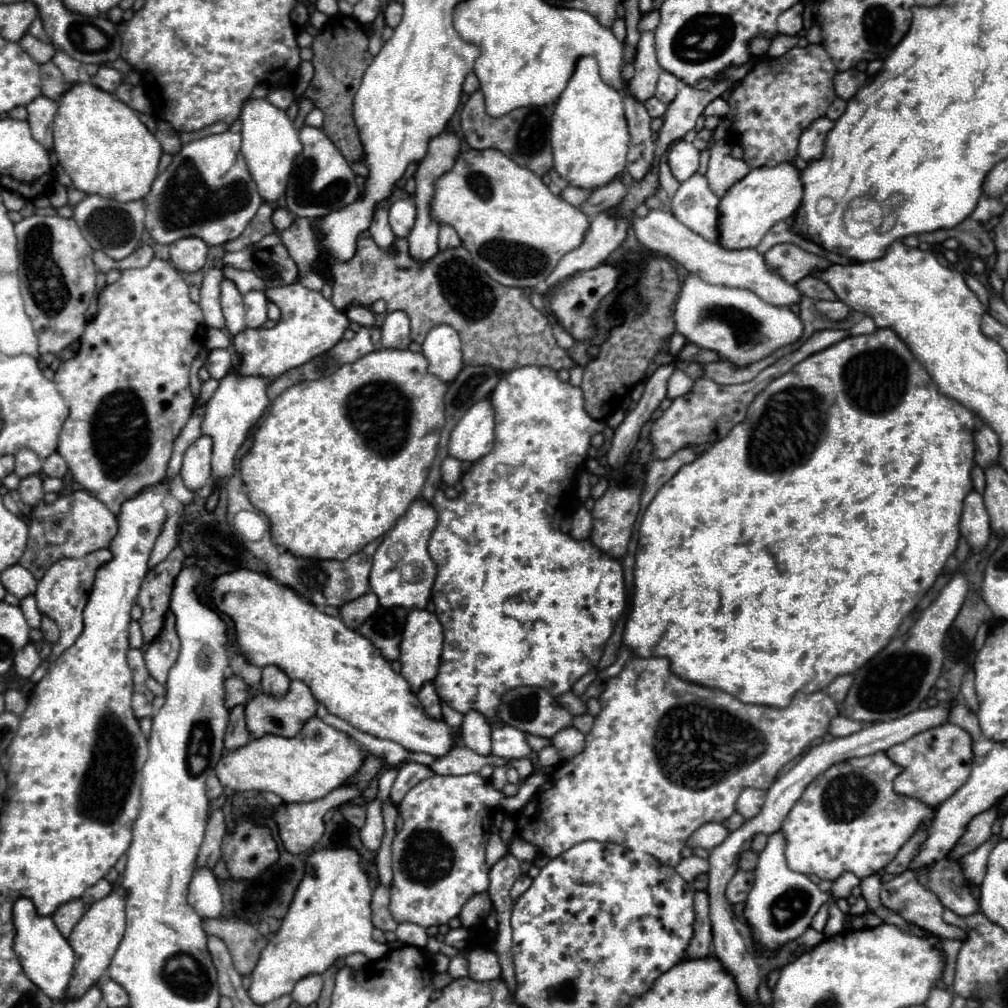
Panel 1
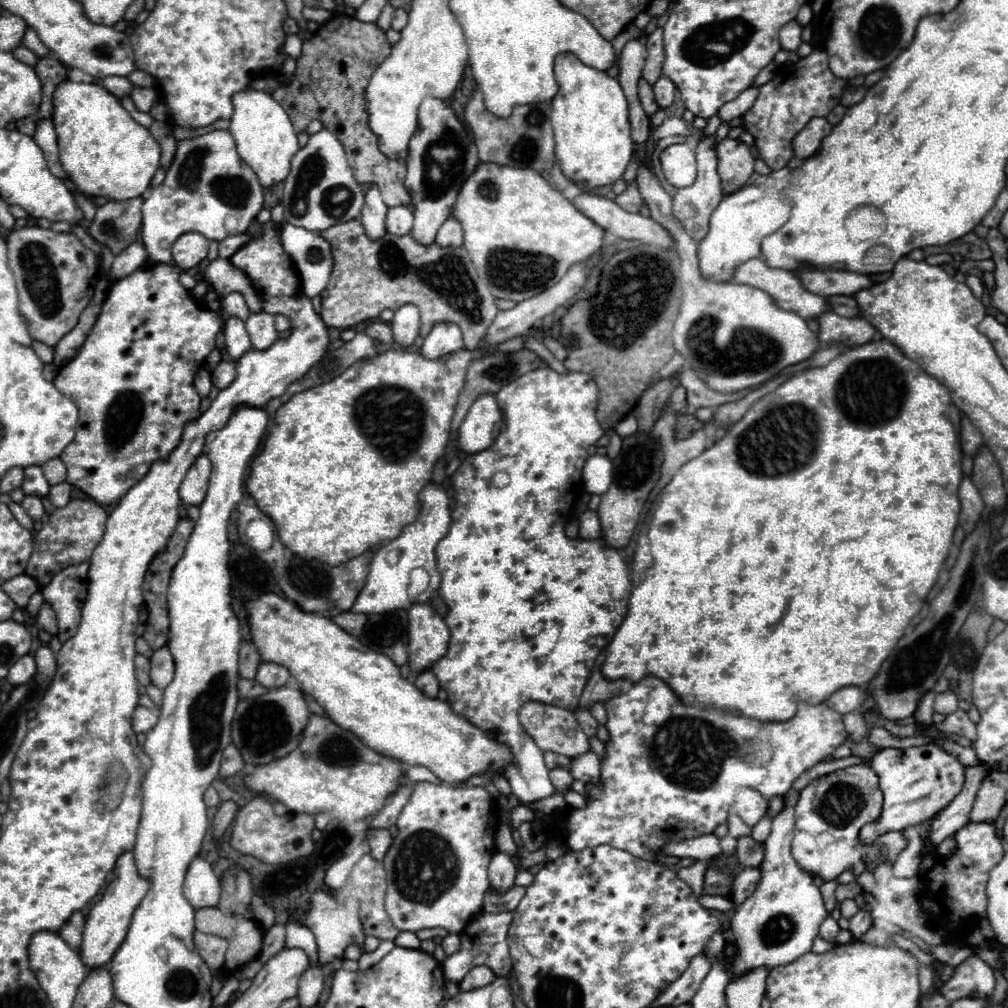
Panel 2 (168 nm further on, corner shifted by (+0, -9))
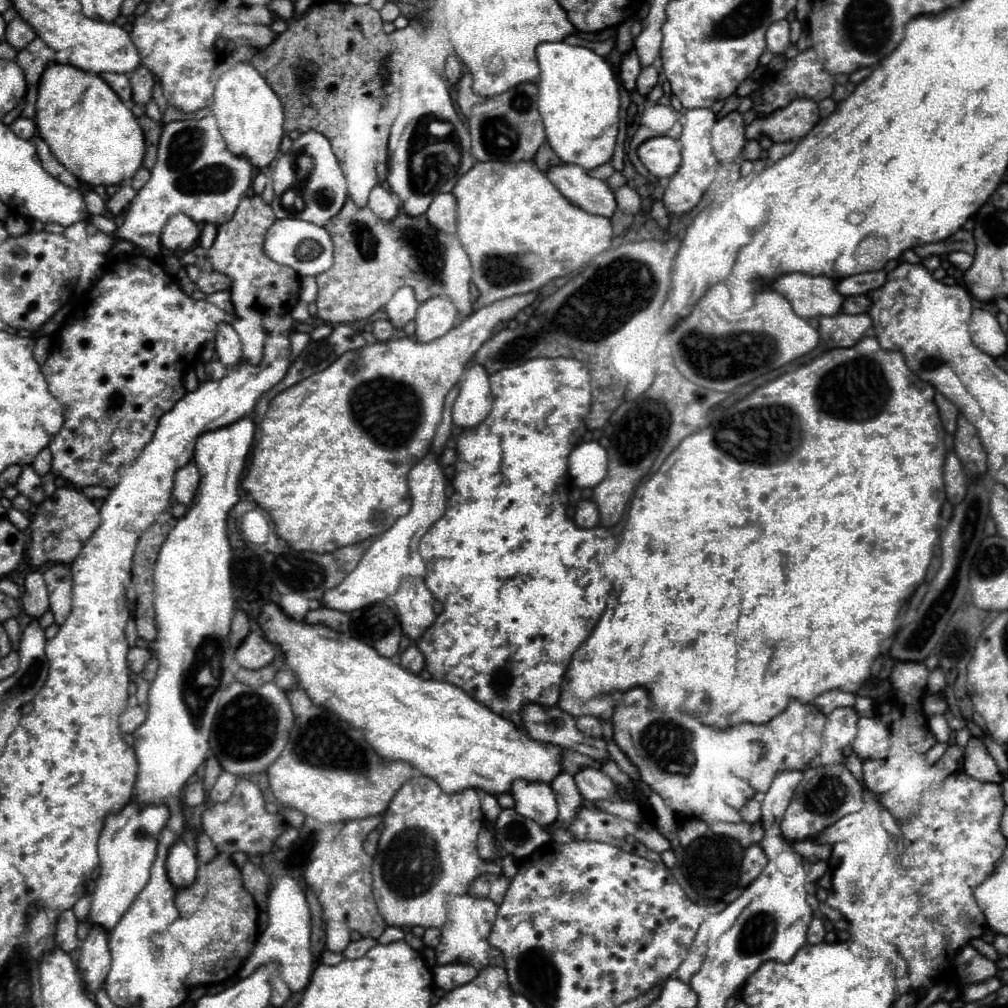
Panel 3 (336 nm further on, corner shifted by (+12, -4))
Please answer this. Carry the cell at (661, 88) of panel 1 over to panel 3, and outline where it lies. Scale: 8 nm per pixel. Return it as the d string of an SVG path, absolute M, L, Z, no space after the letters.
M648 65L640 71L638 81L636 81L636 91L640 95L648 95L652 91L652 87L658 83L658 69L654 65Z

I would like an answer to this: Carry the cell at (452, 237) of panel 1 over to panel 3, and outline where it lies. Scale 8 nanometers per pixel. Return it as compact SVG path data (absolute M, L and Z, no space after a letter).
M438 193L426 211L428 221L446 233L456 231L456 199L452 193Z

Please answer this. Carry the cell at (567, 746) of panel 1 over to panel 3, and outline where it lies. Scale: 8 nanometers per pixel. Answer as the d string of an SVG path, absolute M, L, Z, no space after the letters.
M586 767L576 777L576 785L586 801L622 801L616 783L600 769Z

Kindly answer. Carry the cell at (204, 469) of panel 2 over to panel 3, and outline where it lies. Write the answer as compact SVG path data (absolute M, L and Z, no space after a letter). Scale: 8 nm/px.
M192 461L186 467L178 469L174 475L174 499L188 507L196 495L198 483L200 483L200 471Z

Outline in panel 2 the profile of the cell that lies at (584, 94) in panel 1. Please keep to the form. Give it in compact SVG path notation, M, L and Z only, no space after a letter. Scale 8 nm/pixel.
M560 54L554 64L560 84L552 100L552 130L556 140L556 162L572 182L584 182L588 188L614 184L622 178L634 144L630 138L628 102L616 78L582 64L574 54Z

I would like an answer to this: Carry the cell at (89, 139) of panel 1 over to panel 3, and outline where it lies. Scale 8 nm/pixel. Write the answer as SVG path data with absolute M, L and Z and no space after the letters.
M52 63L38 83L36 127L54 157L86 185L116 185L130 179L144 157L144 135L134 113L98 75Z

